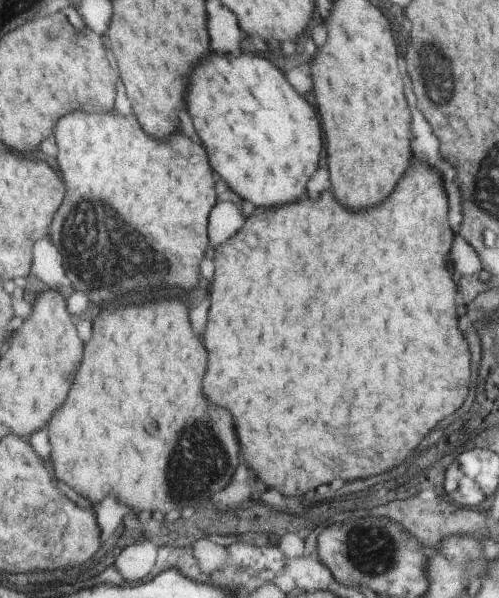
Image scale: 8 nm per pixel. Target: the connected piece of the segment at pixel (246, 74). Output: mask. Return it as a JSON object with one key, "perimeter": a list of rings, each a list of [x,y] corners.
{"perimeter":[[[210,55],[206,63],[194,71],[188,113],[192,115],[198,137],[206,143],[206,151],[210,151],[210,159],[214,159],[214,171],[218,171],[228,187],[240,193],[242,199],[256,207],[276,207],[294,203],[306,193],[306,183],[320,161],[320,121],[316,111],[292,89],[270,61],[254,55]]]}

